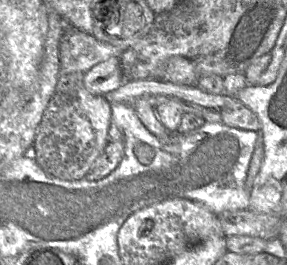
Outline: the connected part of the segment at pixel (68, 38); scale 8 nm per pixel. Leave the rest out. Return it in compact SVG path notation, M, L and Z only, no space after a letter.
M64 28L60 40L61 66L72 66L72 57L77 68L86 74L94 66L111 57L119 57L121 49L75 28Z

